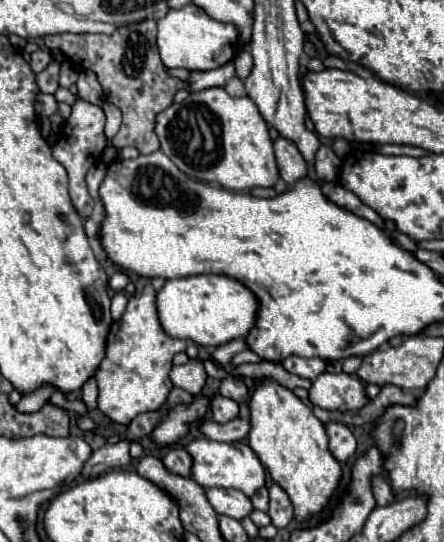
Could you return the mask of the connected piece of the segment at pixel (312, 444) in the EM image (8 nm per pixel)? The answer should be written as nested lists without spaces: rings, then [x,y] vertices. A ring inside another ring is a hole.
[[[262,378],[256,382],[248,408],[248,444],[258,454],[272,480],[288,492],[294,504],[294,518],[302,522],[312,514],[322,512],[342,476],[338,460],[334,460],[328,450],[324,424],[312,414],[312,408],[308,408],[292,390],[284,388],[272,378]]]

